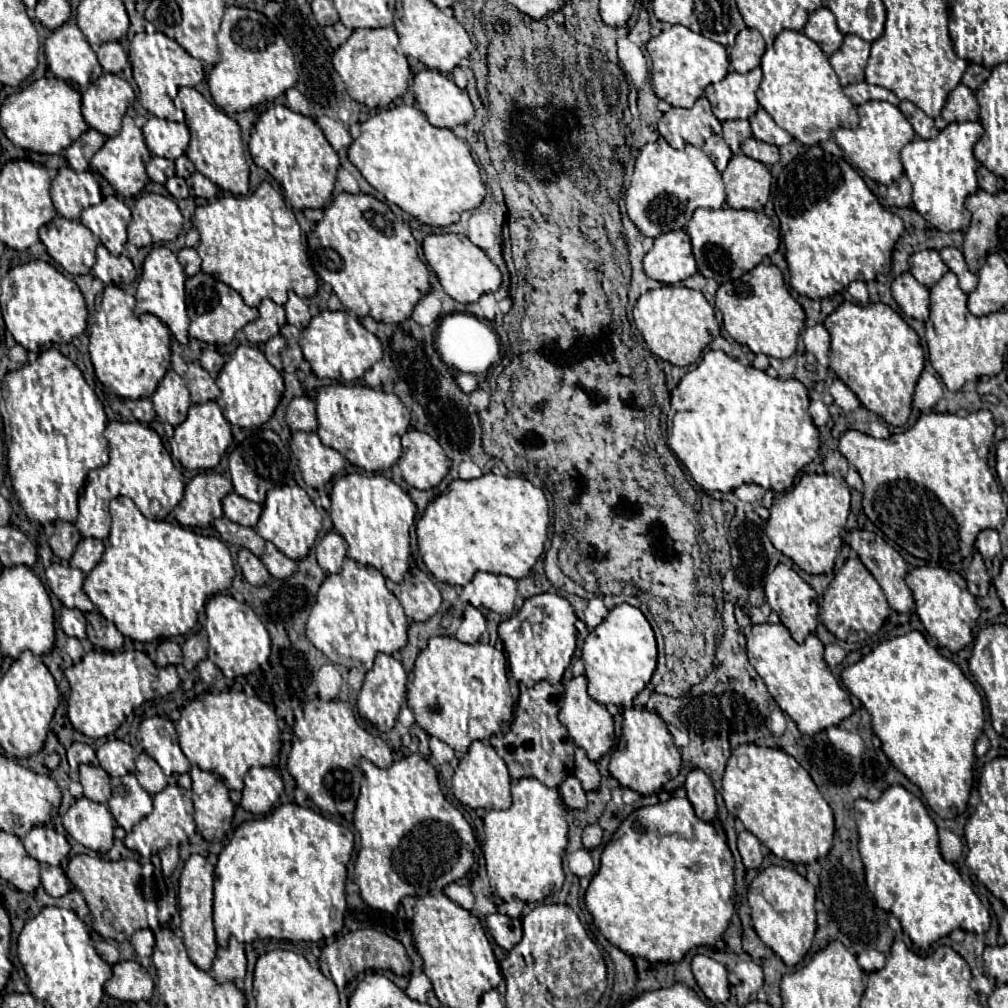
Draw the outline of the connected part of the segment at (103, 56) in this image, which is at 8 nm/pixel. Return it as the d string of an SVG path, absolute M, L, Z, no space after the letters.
M119 42L101 44L97 48L97 58L99 64L103 66L103 72L111 72L111 74L119 74L129 64L129 58Z

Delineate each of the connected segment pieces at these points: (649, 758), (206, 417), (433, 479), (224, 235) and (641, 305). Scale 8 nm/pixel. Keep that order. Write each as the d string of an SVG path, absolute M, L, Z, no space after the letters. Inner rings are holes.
M645 707L624 709L621 742L617 744L609 762L611 776L617 778L621 786L649 796L653 792L659 792L669 780L673 780L679 774L679 768L681 752L673 744L665 720L657 712L651 712Z
M207 402L207 404L193 404L185 422L175 426L175 436L173 436L179 456L177 460L189 468L189 470L209 470L215 468L221 460L221 456L227 452L227 446L231 444L231 424L225 420L221 408L217 402Z
M409 430L403 436L403 456L397 464L405 482L417 490L435 488L449 472L449 462L439 442L419 430Z
M261 182L249 196L223 196L211 204L197 206L193 224L201 234L197 246L203 260L201 270L237 290L247 306L259 306L265 298L285 304L289 290L301 298L315 294L317 274L301 242L301 228L283 196L269 182Z
M661 286L657 290L647 290L647 294L641 294L633 306L633 320L649 350L675 366L695 364L703 348L719 336L713 306L699 290L685 286Z

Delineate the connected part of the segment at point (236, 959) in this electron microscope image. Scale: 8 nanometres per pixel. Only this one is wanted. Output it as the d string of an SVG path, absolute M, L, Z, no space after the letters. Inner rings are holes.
M231 936L227 948L217 950L217 958L213 962L213 976L219 984L245 978L245 949L234 936Z

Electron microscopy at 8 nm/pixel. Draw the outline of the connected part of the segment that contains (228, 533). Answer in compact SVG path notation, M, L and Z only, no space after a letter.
M217 518L213 522L213 526L217 528L217 532L221 534L221 538L229 544L235 544L239 548L247 548L251 550L255 556L261 556L263 550L265 550L265 540L253 530L253 528L247 528L247 526L239 526L227 518Z

